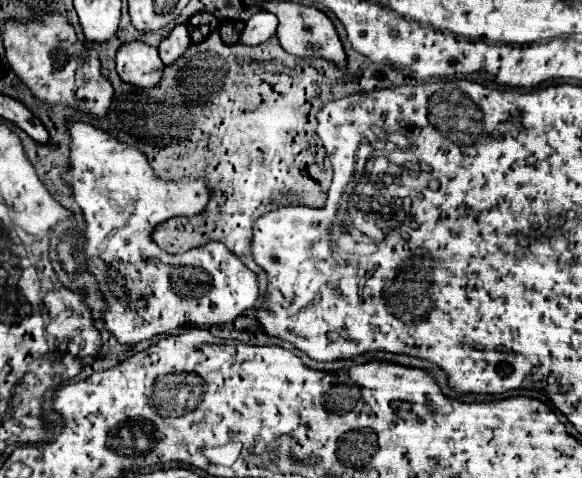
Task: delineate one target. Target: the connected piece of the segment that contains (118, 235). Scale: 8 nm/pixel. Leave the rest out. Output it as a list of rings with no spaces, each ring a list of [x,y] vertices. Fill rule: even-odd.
[[[70,122],[70,136],[72,162],[66,176],[72,184],[74,200],[84,212],[86,228],[62,238],[58,256],[64,270],[74,274],[76,260],[72,250],[76,238],[80,238],[88,272],[96,278],[106,278],[98,280],[108,302],[104,320],[118,342],[136,344],[178,328],[228,324],[256,304],[260,296],[258,276],[224,244],[208,242],[184,254],[168,254],[150,238],[156,224],[172,216],[190,216],[204,210],[208,202],[204,180],[184,178],[180,182],[164,182],[152,172],[140,150],[116,142],[108,132],[86,122]],[[108,264],[112,264],[110,288]],[[108,290],[112,290],[112,298],[108,296]]]

